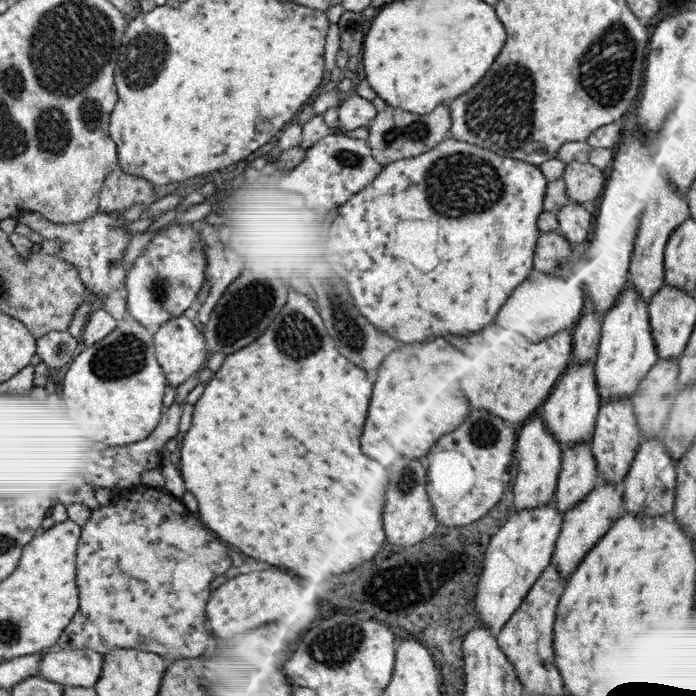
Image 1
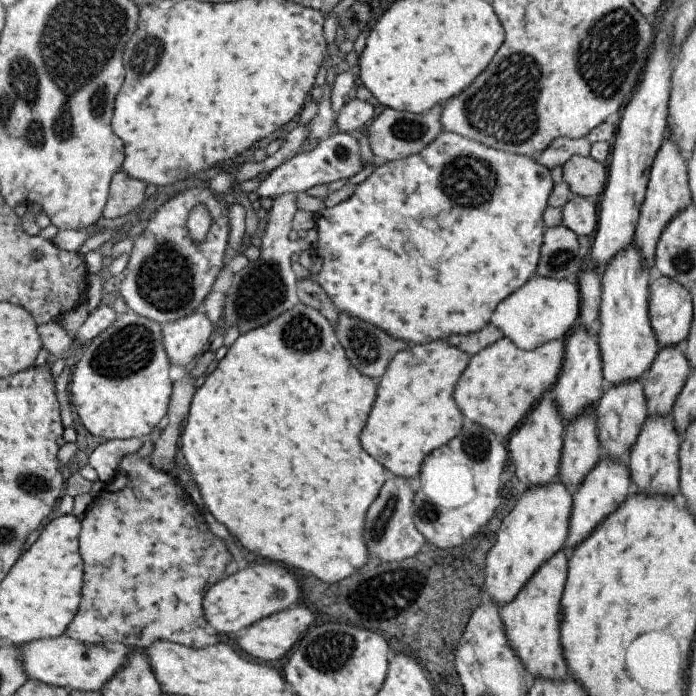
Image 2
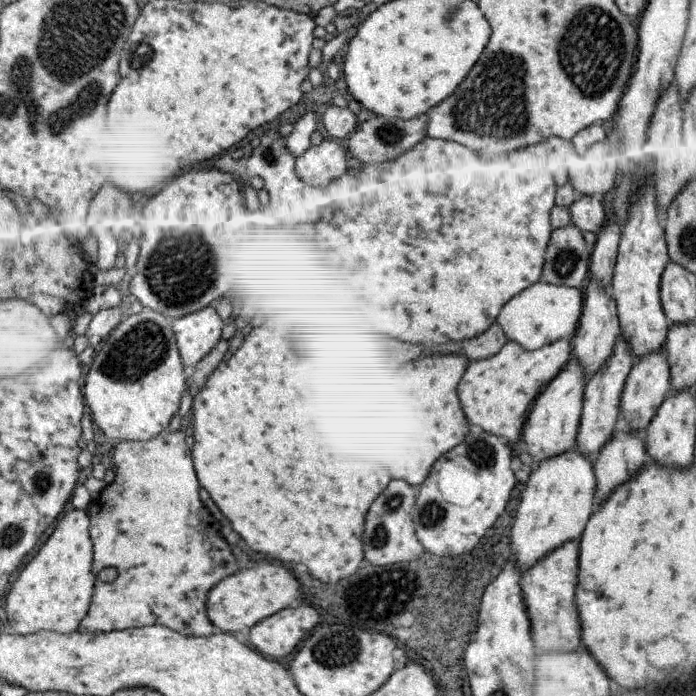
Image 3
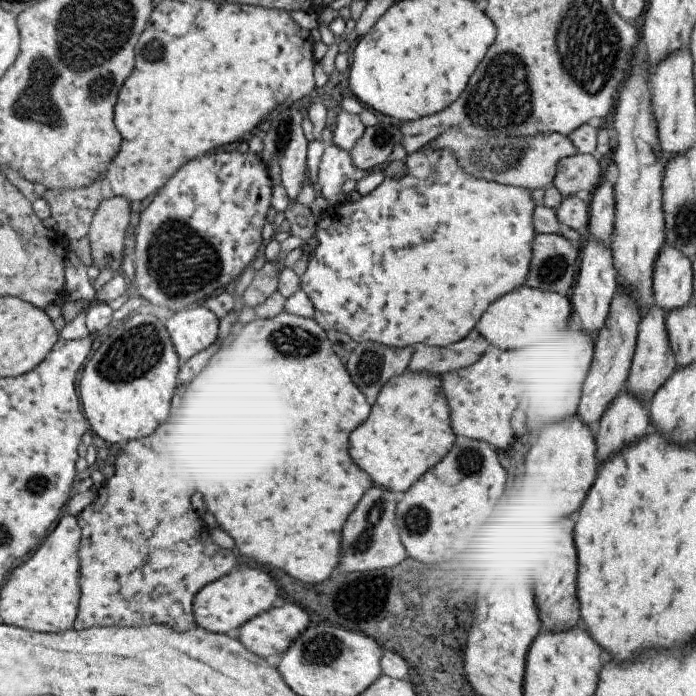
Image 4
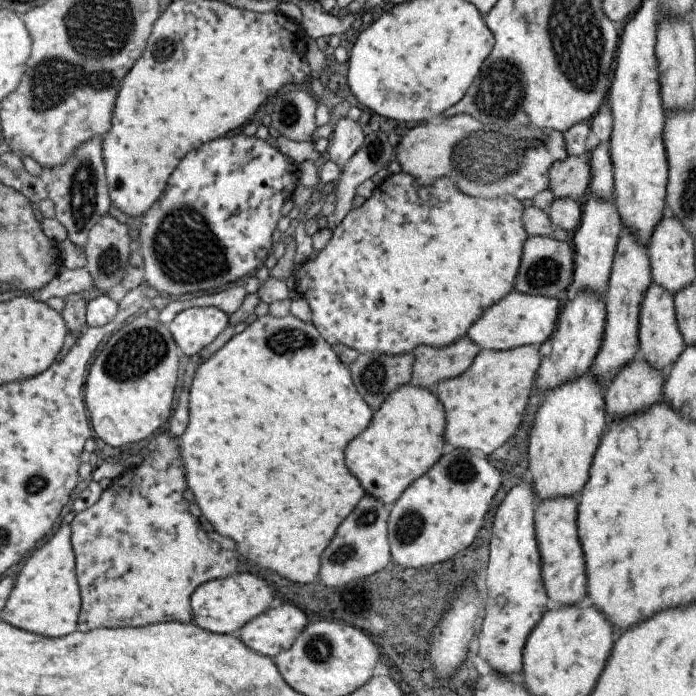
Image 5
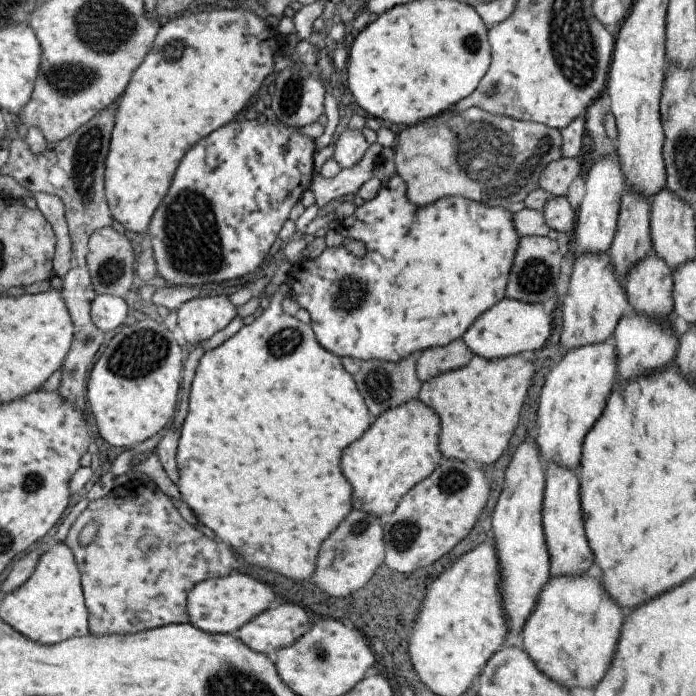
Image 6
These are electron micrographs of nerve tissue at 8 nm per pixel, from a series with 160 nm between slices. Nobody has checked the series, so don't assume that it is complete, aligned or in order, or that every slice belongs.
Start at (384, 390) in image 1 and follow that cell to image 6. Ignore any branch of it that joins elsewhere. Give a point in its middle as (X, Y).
(401, 447)

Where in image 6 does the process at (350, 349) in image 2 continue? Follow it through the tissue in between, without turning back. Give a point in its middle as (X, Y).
(383, 384)

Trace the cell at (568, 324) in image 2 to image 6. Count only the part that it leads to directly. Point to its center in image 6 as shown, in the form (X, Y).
(509, 328)

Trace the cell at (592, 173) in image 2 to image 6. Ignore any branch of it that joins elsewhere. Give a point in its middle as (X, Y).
(556, 177)

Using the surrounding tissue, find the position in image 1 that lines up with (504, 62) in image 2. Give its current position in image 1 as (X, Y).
(500, 68)

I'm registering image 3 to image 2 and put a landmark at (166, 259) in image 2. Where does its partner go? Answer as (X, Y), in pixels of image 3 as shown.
(174, 258)

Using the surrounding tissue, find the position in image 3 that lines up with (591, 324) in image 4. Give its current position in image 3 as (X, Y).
(599, 323)

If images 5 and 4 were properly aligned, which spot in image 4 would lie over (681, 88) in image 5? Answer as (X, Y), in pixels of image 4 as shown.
(681, 88)

